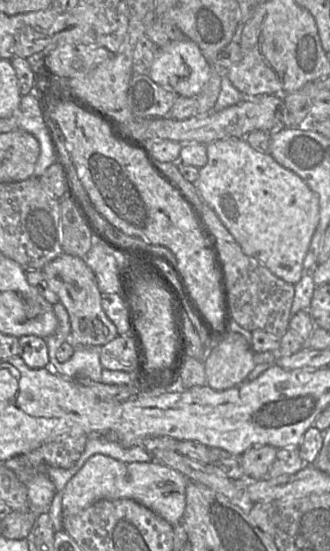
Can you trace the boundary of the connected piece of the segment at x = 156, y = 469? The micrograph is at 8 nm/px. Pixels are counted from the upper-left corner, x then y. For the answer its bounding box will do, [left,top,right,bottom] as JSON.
[62,454,189,524]

